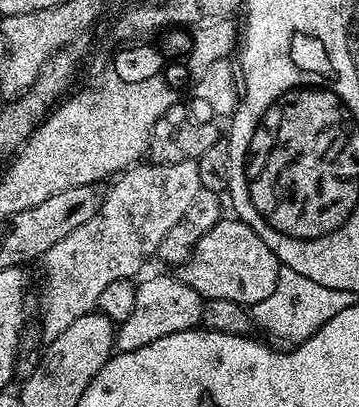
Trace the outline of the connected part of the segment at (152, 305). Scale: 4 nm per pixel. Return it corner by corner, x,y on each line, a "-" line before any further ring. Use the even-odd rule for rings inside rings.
178,277
175,278
147,278
143,283
140,281
136,285
133,312
129,312
129,316
124,322
118,323
115,331
114,349
118,353
124,354
125,352
133,352
137,348
145,348
145,344
153,344
153,340
161,340
161,336
169,336
173,332
194,330
202,323
205,299
196,290
189,288
186,282

